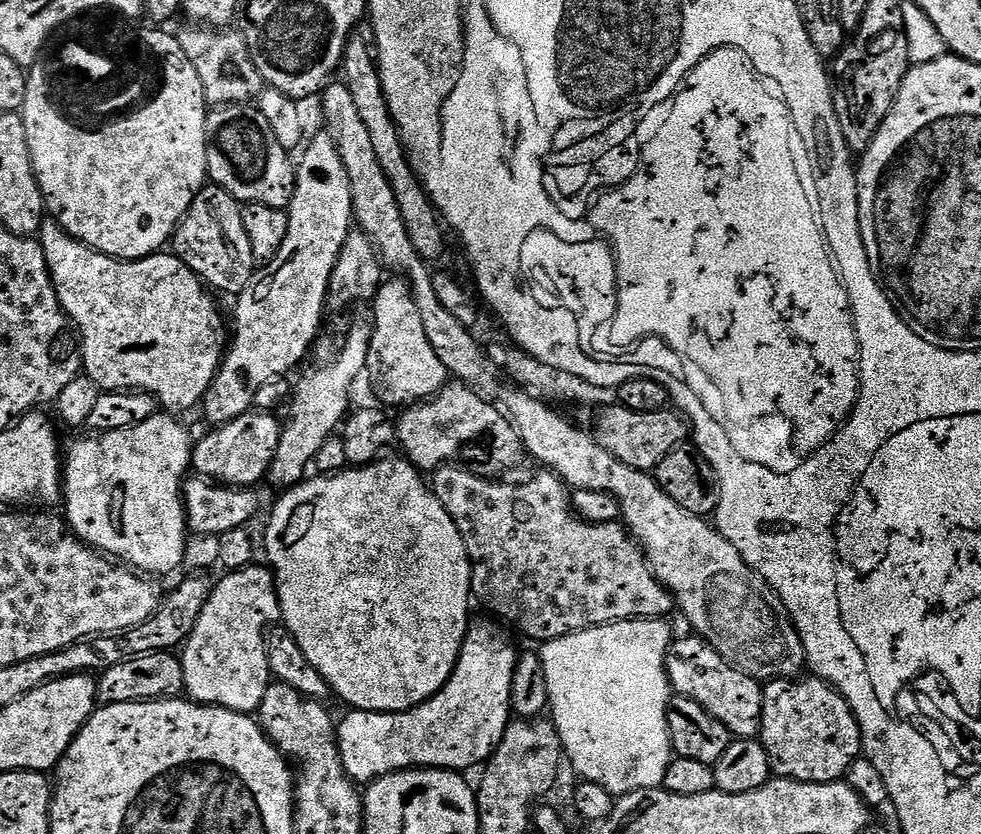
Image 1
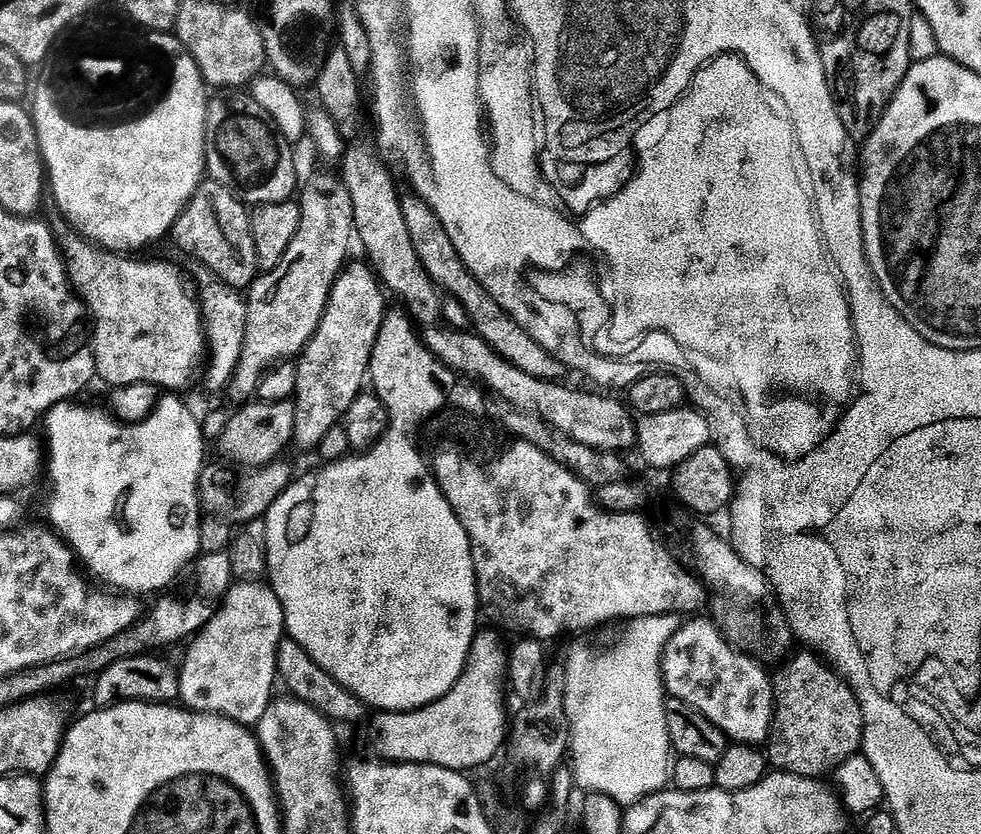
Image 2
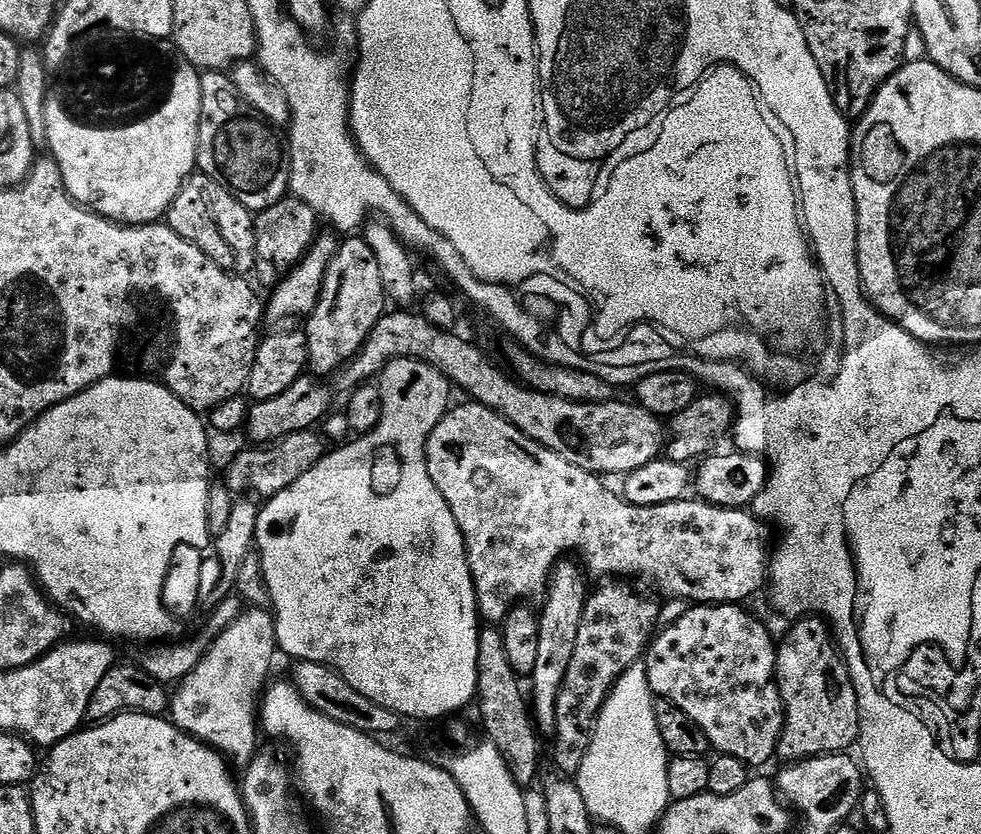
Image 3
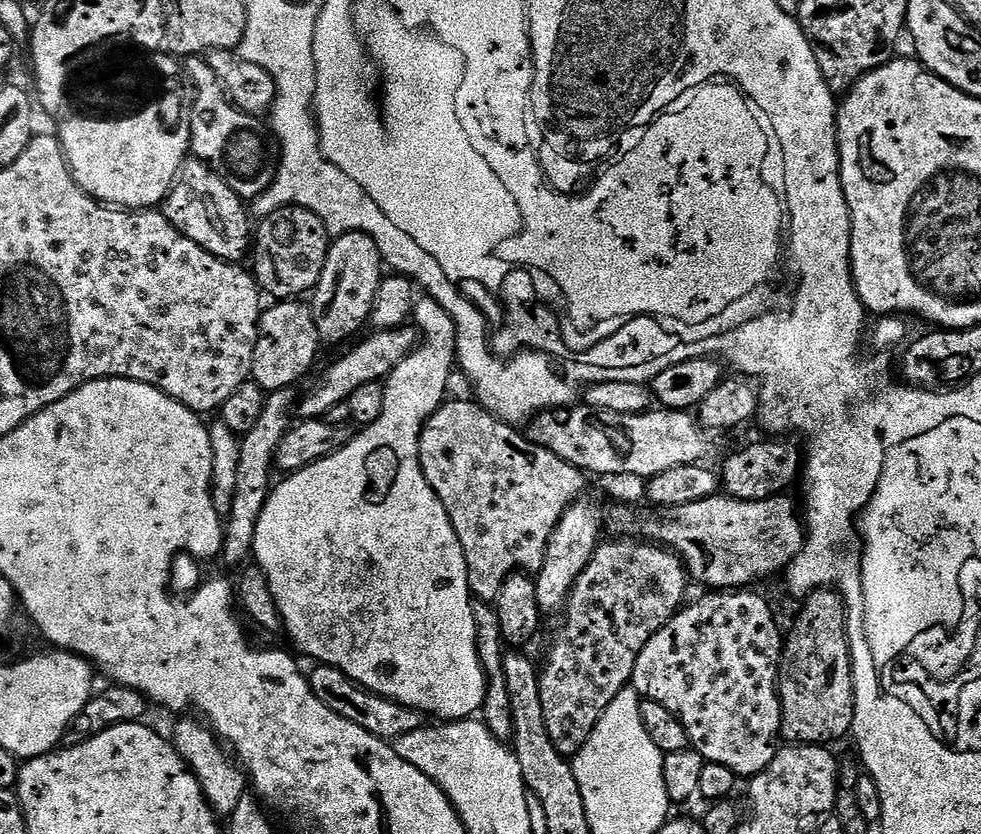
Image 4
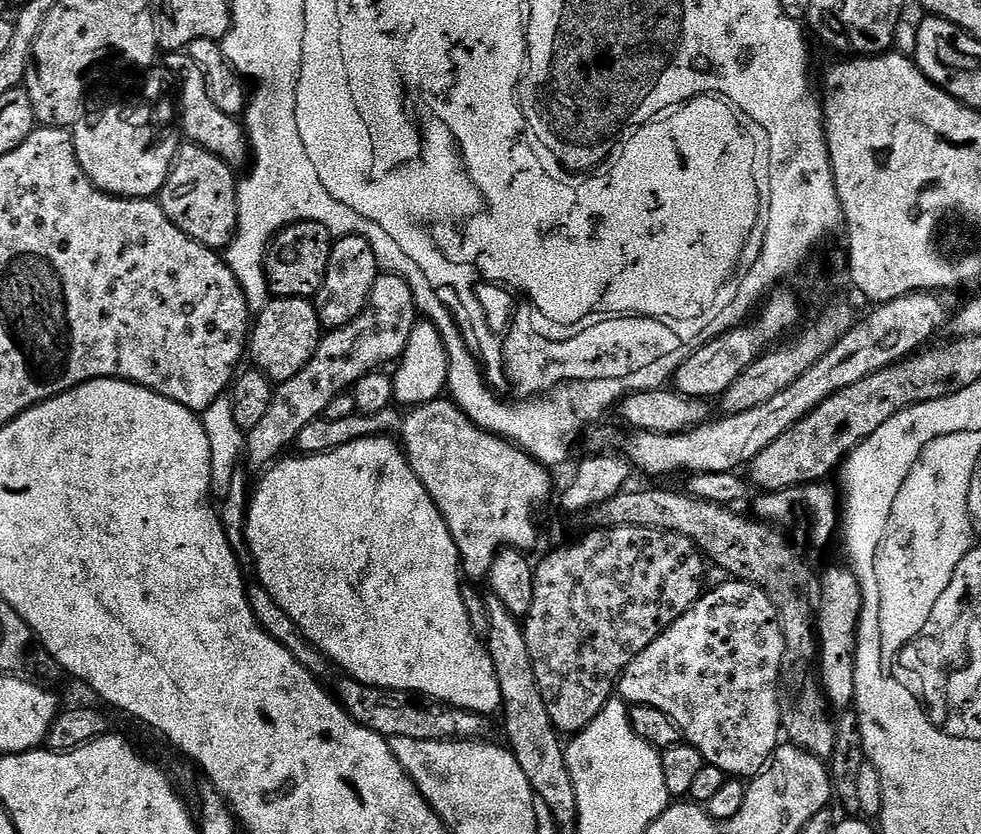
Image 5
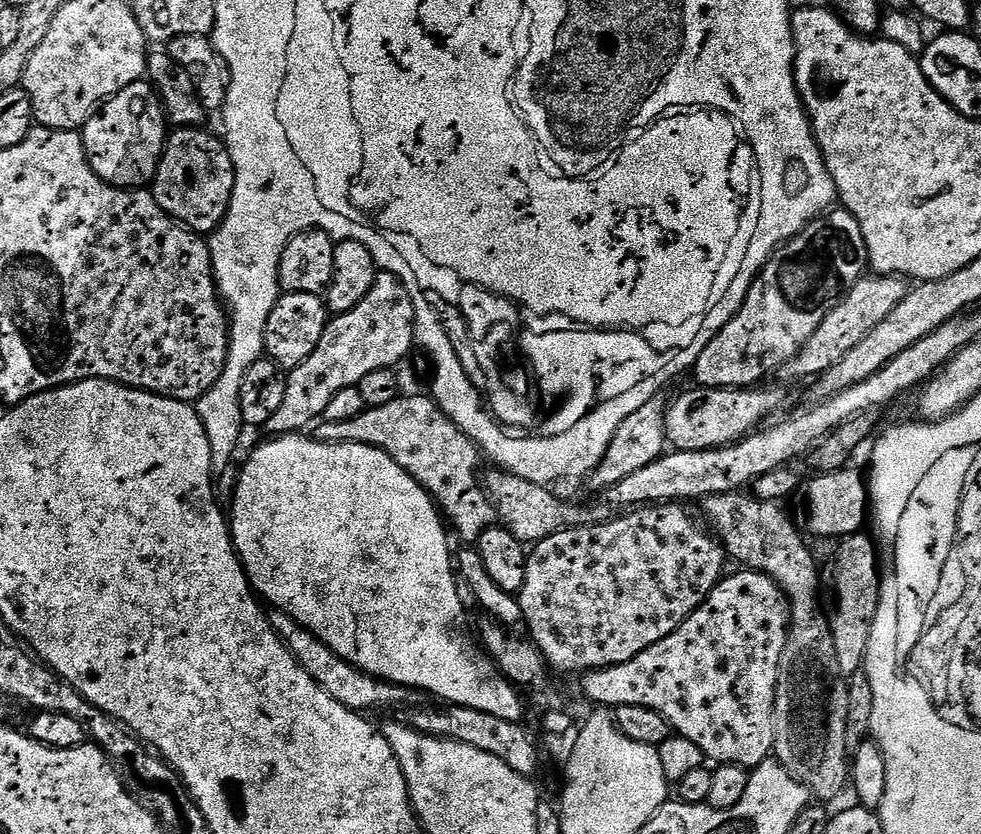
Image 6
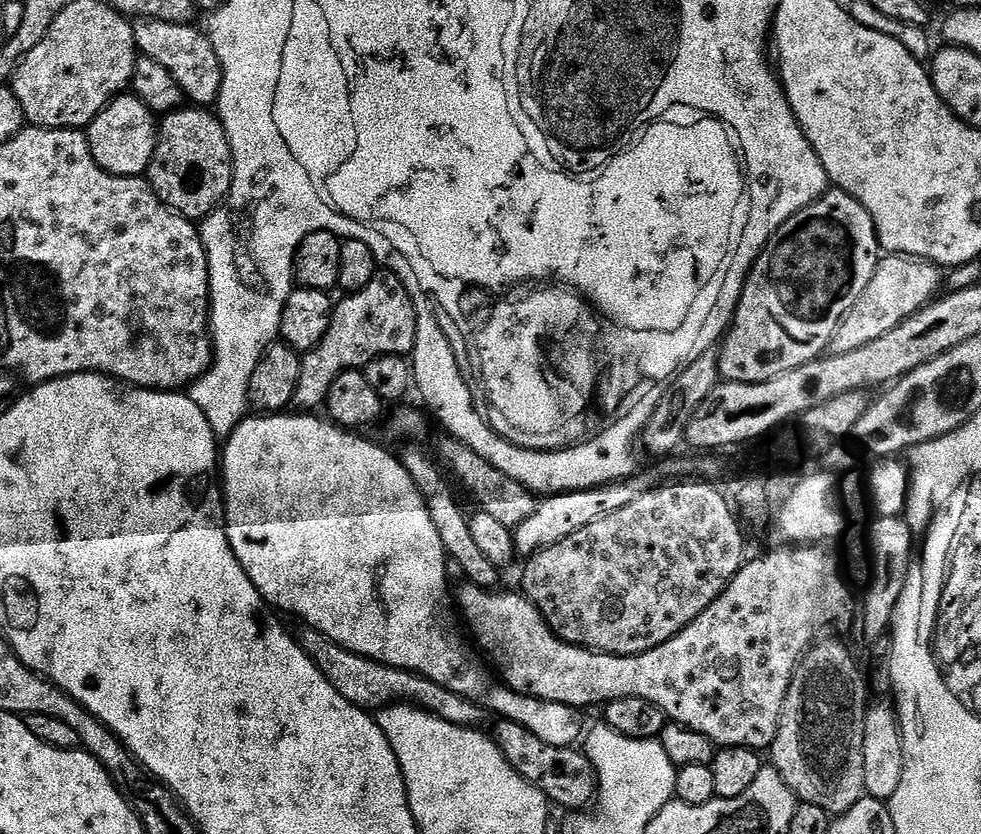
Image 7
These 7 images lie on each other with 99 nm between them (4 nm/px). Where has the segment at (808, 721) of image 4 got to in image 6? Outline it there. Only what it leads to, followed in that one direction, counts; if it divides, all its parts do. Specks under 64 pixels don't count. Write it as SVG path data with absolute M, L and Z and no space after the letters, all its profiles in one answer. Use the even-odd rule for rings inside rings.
M857 534L855 536L843 537L835 545L836 561L832 564L832 592L836 597L832 600L832 633L834 634L834 648L836 657L840 663L841 673L845 677L852 678L855 672L861 671L868 643L872 637L872 623L876 617L876 611L880 605L880 577L882 575L882 564L878 559L878 544L871 535Z

